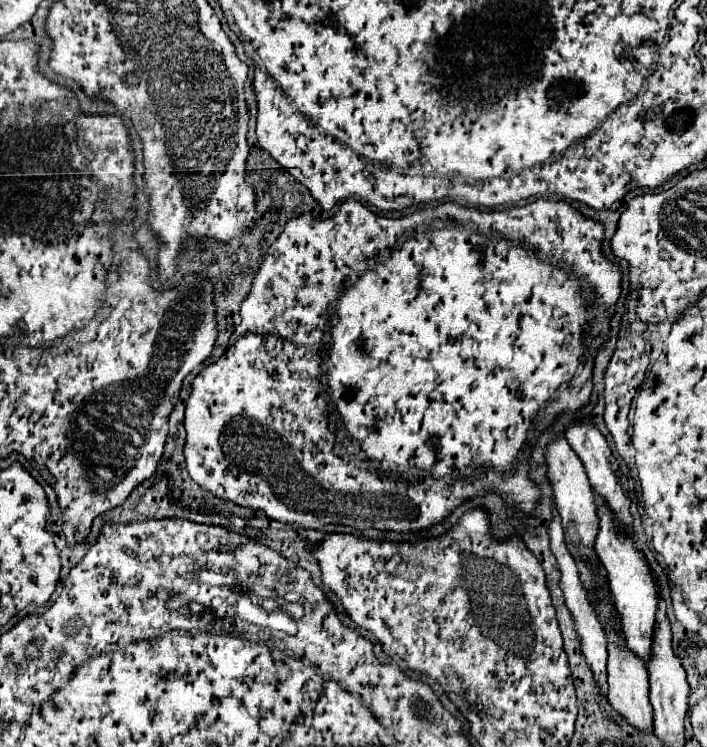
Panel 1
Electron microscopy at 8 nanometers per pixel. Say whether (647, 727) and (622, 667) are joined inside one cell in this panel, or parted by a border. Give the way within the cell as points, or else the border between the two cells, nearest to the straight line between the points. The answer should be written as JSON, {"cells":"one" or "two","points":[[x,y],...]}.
{"cells":"one","points":[[632,708]]}

